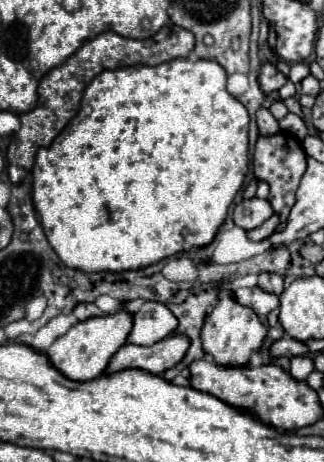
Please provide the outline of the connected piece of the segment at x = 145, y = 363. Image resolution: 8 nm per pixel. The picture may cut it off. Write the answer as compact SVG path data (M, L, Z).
M169 335L151 347L127 343L111 357L103 375L111 375L125 369L143 369L153 375L161 375L183 359L187 347L189 339L185 335Z

